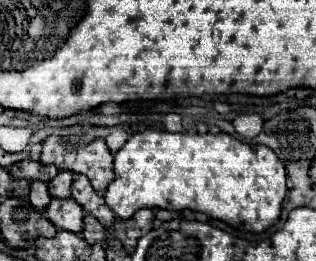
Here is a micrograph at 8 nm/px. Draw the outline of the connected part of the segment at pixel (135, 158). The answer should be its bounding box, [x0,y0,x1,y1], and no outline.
[105,129,287,233]

